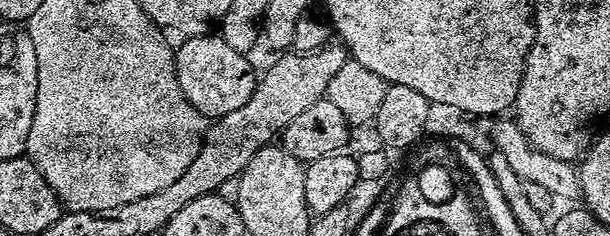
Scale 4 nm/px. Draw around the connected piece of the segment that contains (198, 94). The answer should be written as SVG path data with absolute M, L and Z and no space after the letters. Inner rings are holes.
M216 32L188 36L181 42L184 43L180 47L177 45L174 50L178 84L186 100L198 108L200 114L215 120L226 116L226 112L235 112L246 104L246 100L250 100L258 74L252 71L247 53L234 51Z

